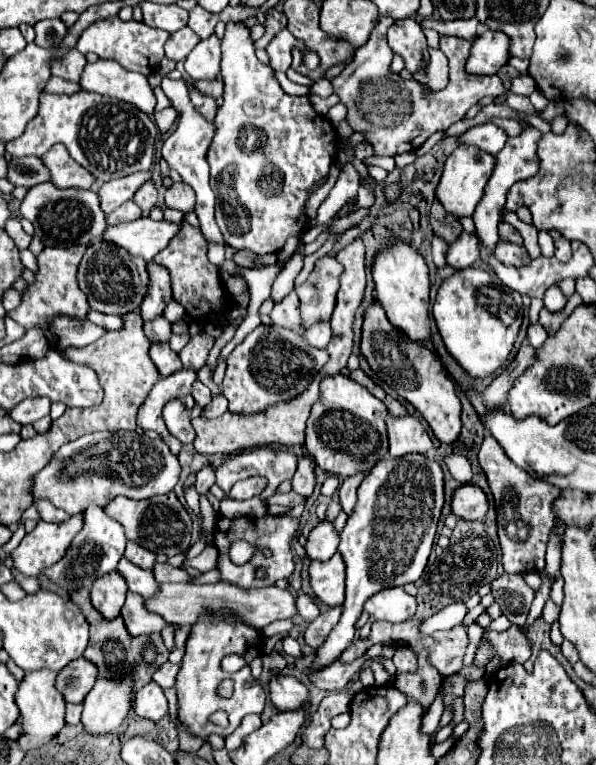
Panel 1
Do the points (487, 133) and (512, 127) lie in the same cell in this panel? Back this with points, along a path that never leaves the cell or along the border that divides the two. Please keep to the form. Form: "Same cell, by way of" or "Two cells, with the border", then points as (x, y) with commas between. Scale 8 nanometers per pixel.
Two cells, with the border (491, 121), (494, 124), (497, 124), (500, 128), (503, 128), (509, 137)

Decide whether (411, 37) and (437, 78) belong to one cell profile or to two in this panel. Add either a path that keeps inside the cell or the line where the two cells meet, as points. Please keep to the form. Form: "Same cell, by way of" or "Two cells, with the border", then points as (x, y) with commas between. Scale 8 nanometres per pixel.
Two cells, with the border (413, 73), (418, 73), (427, 64), (427, 61), (429, 59), (429, 48)

